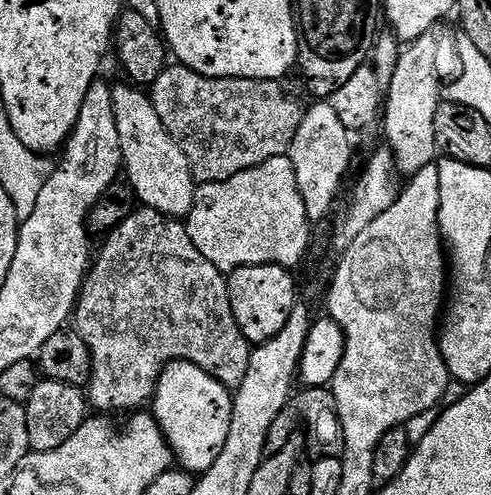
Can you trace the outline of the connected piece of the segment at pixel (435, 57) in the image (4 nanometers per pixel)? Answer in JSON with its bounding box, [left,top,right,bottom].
[382,24,460,176]

